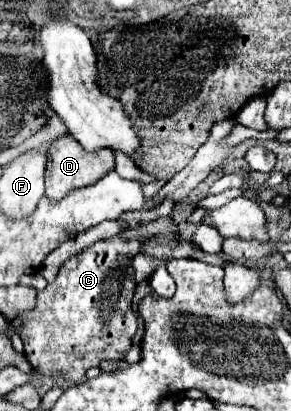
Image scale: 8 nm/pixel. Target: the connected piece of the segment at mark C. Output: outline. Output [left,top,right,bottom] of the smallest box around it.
[17,235,147,381]

